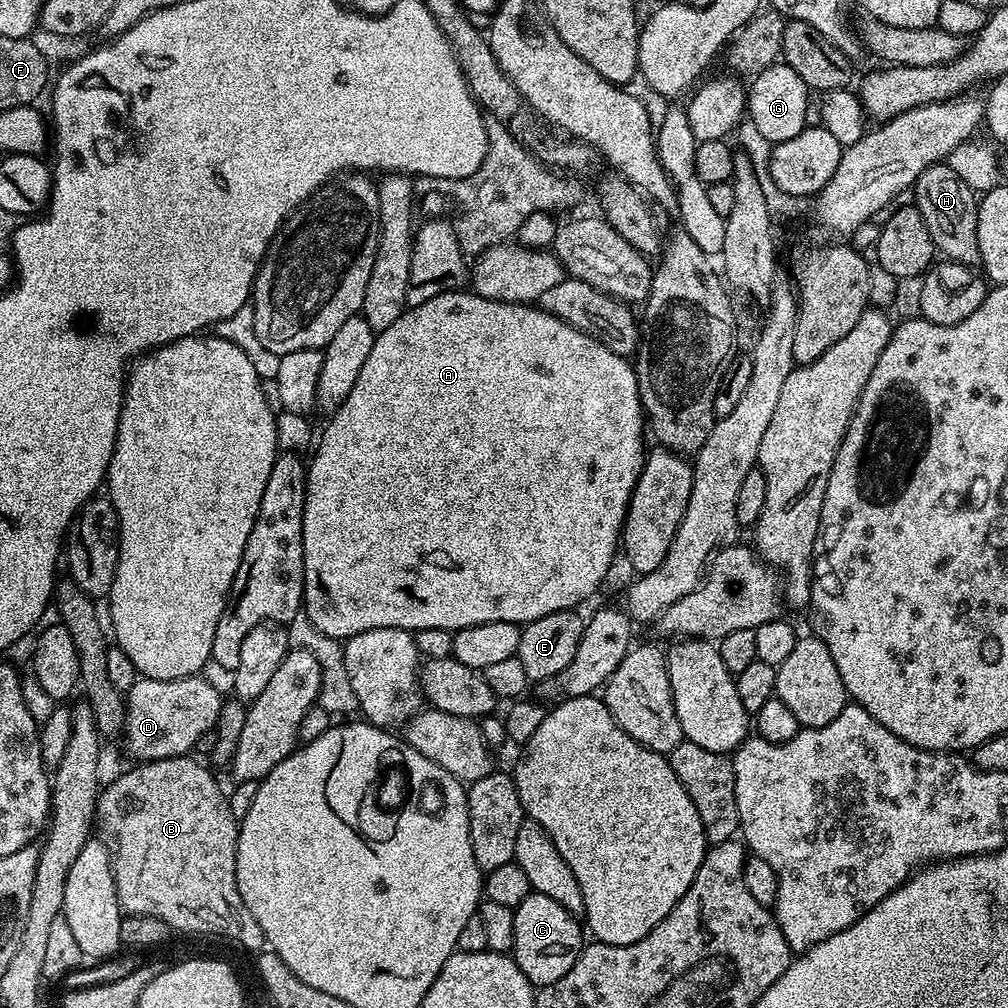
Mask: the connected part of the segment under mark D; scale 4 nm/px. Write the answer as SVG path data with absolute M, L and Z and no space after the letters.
M200 674L177 680L137 678L126 694L122 739L140 762L189 755L198 738L217 727L221 703L222 695Z

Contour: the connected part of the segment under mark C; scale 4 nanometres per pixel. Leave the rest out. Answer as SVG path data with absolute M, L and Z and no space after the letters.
M531 891L514 909L514 942L510 955L537 989L558 982L576 964L585 943L586 932L581 921L571 916L566 906L558 906L554 898L546 898L546 894Z

